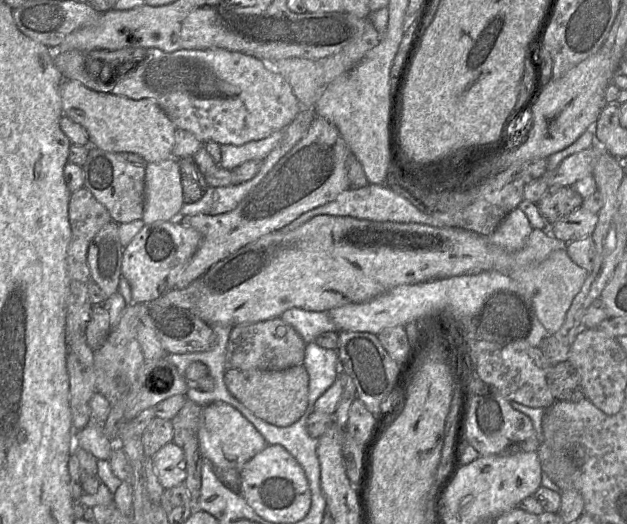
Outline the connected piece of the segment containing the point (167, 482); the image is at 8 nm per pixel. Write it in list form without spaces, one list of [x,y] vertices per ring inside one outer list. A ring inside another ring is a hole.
[[[170,442],[153,456],[153,465],[162,487],[169,489],[185,483],[186,457],[182,447]]]

